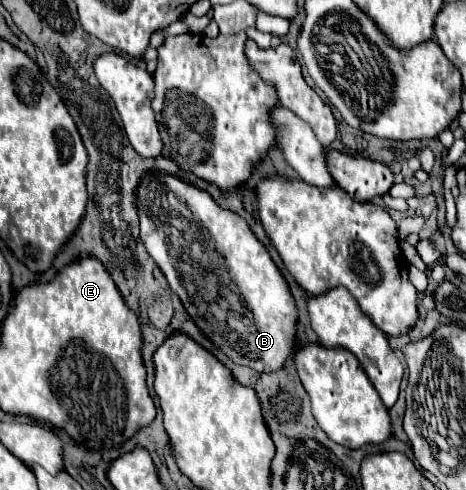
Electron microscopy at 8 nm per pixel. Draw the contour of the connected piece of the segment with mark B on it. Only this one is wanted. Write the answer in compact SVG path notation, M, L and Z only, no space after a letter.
M151 173L141 181L137 187L137 209L141 239L147 253L165 273L171 289L179 295L195 325L233 363L251 367L259 373L281 369L297 343L297 307L287 281L249 225L237 213L221 209L209 193L167 173Z

